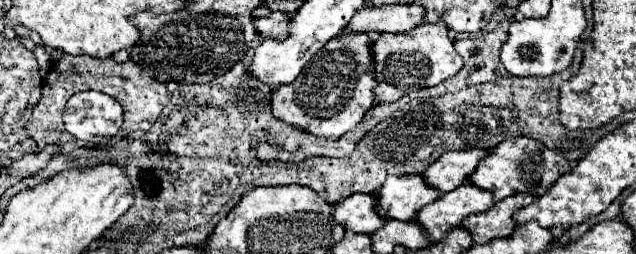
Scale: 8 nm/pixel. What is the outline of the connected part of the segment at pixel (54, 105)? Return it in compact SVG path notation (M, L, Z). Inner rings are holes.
M64 56L58 64L54 64L42 84L42 98L36 104L36 110L26 126L28 134L38 142L40 148L48 146L48 144L58 144L60 152L68 154L76 148L82 146L82 142L78 138L74 138L72 134L66 132L64 122L62 122L62 114L64 114L64 106L68 102L68 98L72 94L84 92L84 90L96 90L96 92L104 92L108 96L112 96L122 108L124 108L124 124L122 124L122 136L128 136L134 130L150 130L150 126L158 120L160 112L164 110L164 106L170 100L170 94L166 90L166 84L148 78L146 74L140 74L140 70L136 70L136 66L132 66L132 62L124 62L118 64L114 62L114 58L92 58L92 56Z

